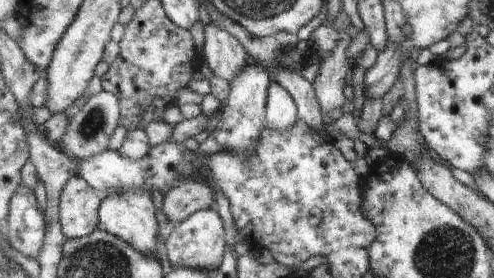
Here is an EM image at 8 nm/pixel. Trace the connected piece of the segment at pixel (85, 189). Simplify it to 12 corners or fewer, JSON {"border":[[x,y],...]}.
{"border":[[72,177],[61,194],[66,239],[96,231],[101,191]]}

